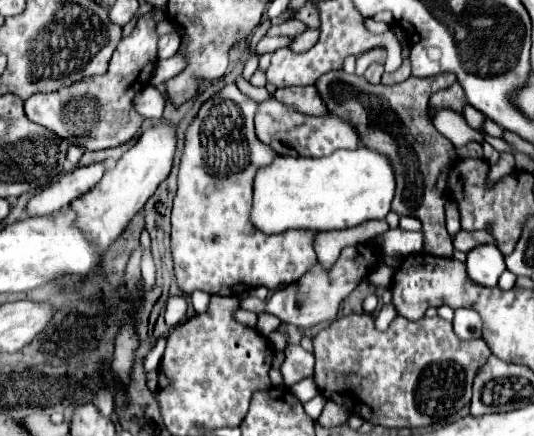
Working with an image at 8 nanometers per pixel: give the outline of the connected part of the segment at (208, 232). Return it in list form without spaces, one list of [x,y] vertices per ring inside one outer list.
[[[234,83],[224,85],[216,95],[202,103],[198,115],[186,129],[184,151],[178,171],[178,191],[172,207],[172,257],[178,287],[190,295],[200,289],[210,295],[240,297],[254,287],[268,287],[270,291],[286,287],[300,279],[310,265],[314,265],[316,253],[312,247],[314,231],[288,231],[280,235],[266,235],[252,229],[248,213],[252,209],[252,183],[256,169],[270,165],[276,153],[268,145],[260,143],[254,133],[254,113],[258,103],[240,93]]]

